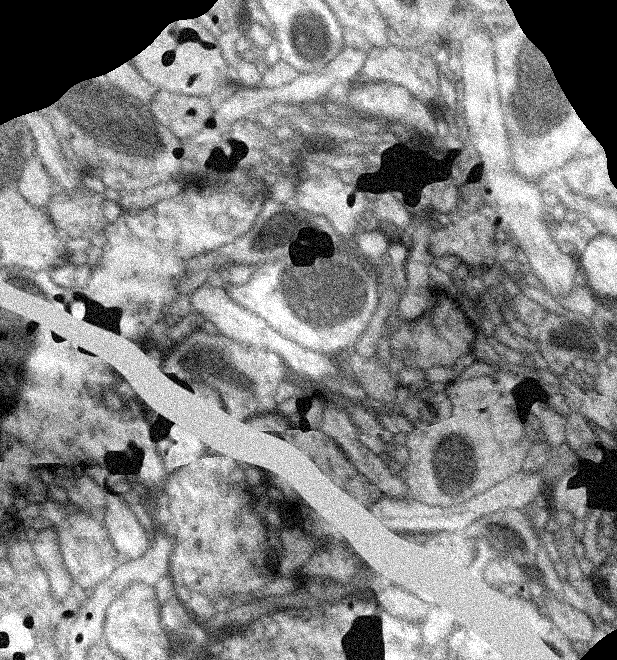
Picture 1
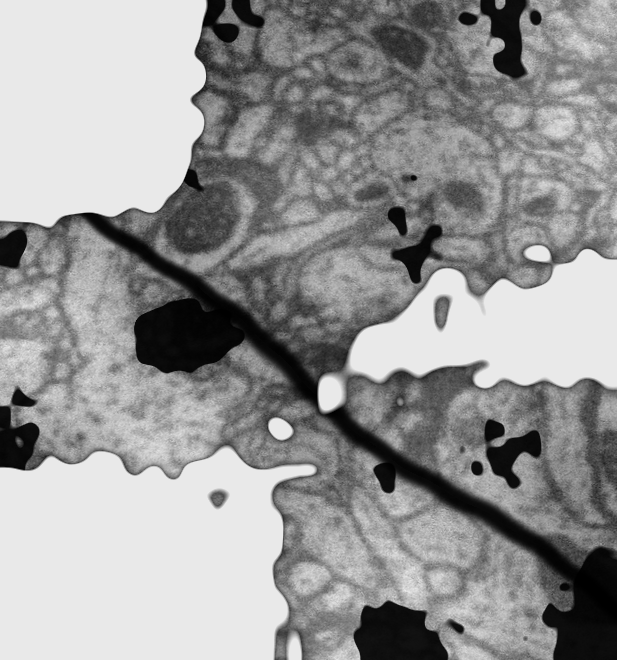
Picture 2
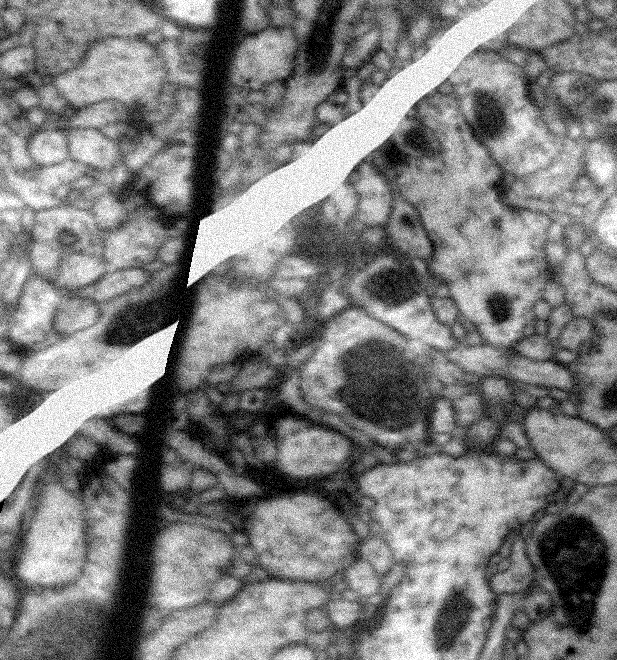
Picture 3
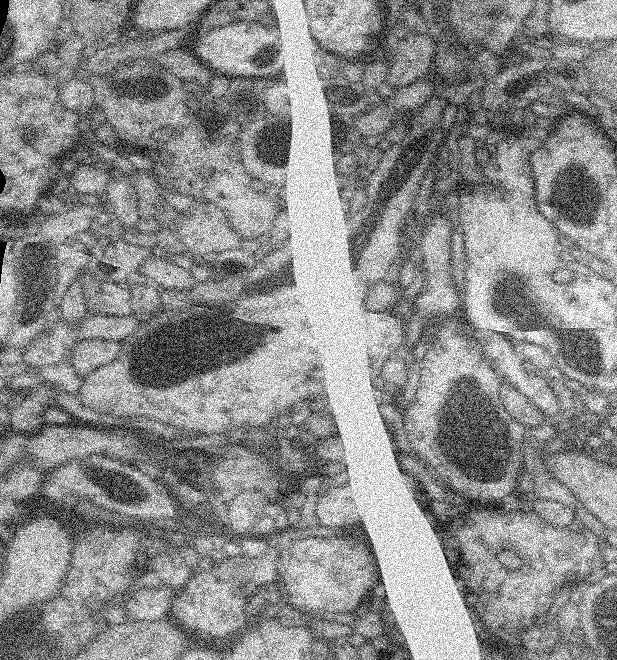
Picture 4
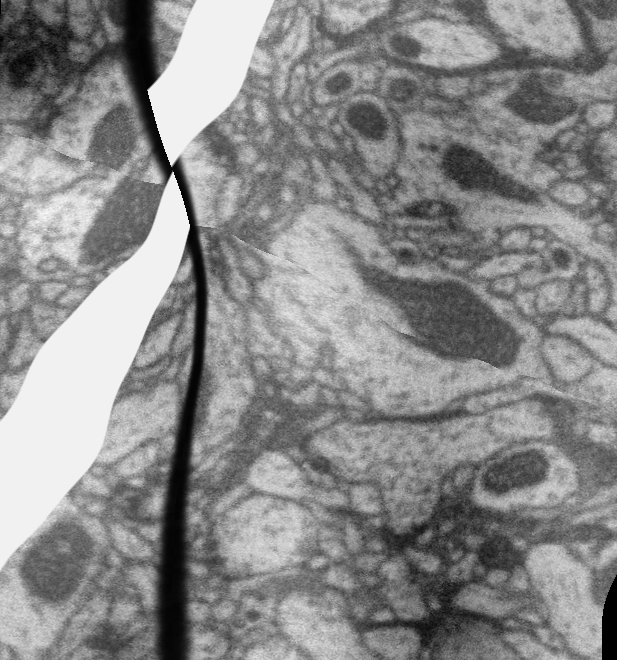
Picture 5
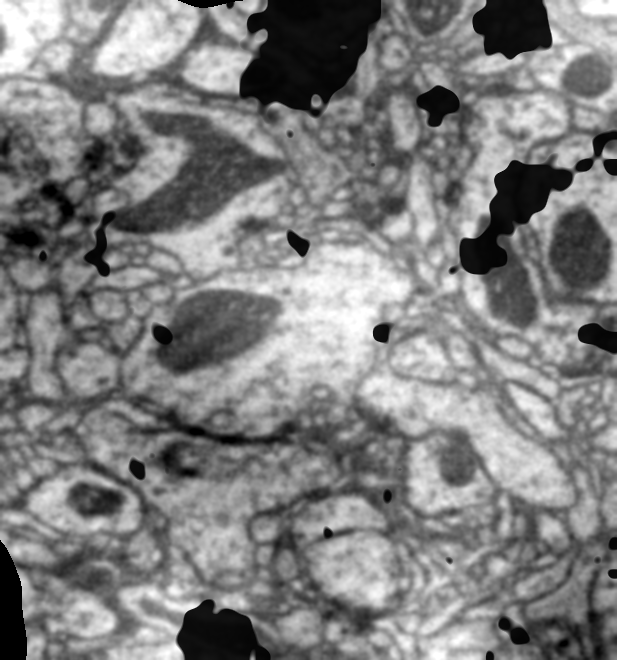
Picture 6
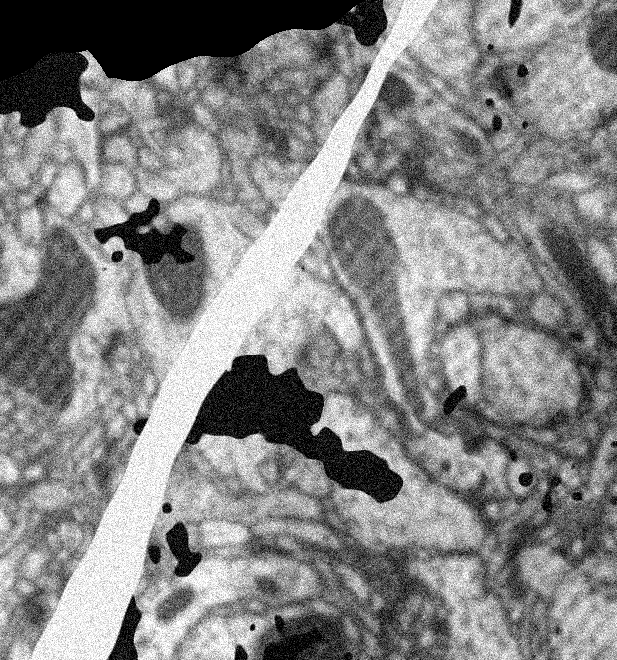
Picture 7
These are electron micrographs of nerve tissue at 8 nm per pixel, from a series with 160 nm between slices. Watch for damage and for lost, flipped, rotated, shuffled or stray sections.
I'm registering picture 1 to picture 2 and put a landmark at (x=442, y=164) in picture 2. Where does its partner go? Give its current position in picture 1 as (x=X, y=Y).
(x=465, y=435)

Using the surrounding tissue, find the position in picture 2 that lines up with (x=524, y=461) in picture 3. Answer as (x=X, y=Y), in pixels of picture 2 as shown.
(x=72, y=384)

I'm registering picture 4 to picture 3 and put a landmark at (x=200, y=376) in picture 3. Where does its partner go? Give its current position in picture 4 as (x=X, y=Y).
(x=260, y=417)

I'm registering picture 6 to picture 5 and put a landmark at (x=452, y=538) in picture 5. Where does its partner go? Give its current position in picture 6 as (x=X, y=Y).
(x=162, y=563)

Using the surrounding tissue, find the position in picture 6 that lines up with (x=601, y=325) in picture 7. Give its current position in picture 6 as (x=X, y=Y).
(x=336, y=653)

